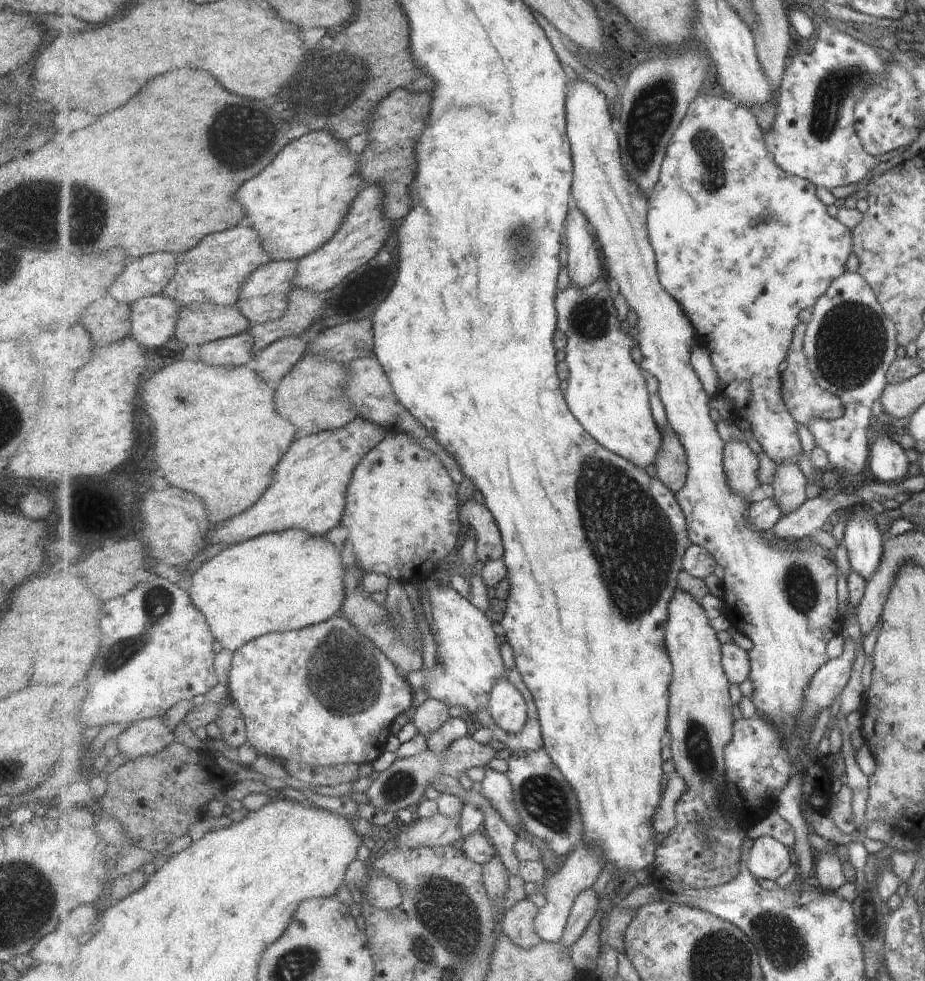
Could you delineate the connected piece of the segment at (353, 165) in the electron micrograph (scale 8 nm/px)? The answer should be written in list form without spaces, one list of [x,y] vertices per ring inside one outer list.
[[[311,131],[291,141],[275,157],[271,166],[247,182],[236,193],[236,199],[246,208],[247,222],[253,224],[262,238],[264,247],[275,261],[292,261],[305,258],[327,244],[342,230],[354,200],[367,186],[362,177],[362,156],[337,140],[329,131]]]

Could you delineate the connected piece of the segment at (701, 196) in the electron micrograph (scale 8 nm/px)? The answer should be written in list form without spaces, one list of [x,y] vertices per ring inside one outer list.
[[[699,95],[688,108],[686,118],[682,120],[674,139],[671,140],[662,164],[662,174],[658,186],[651,191],[648,198],[650,212],[648,229],[651,244],[658,260],[658,273],[663,286],[682,305],[697,332],[697,345],[708,351],[711,365],[716,373],[716,396],[724,395],[732,404],[732,414],[753,444],[763,450],[778,465],[785,463],[799,464],[803,453],[803,444],[799,440],[797,421],[787,408],[782,395],[782,372],[779,366],[787,360],[794,342],[794,334],[801,322],[801,312],[813,308],[818,300],[830,290],[835,279],[845,272],[849,256],[855,256],[852,230],[835,218],[829,216],[827,206],[817,196],[816,184],[800,176],[792,175],[779,166],[774,154],[766,143],[766,133],[759,124],[758,117],[747,107],[737,103],[729,96]]]

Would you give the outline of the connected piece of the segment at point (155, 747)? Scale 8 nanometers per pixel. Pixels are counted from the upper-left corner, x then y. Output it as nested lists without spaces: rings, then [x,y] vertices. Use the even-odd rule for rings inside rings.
[[[153,717],[129,725],[123,734],[117,736],[117,750],[123,752],[126,760],[143,756],[156,755],[175,743],[177,736],[163,718]]]

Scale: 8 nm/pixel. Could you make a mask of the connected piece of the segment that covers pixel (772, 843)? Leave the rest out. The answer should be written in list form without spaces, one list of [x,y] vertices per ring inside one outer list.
[[[768,835],[757,837],[749,843],[747,866],[757,878],[777,880],[793,863],[793,852]]]

